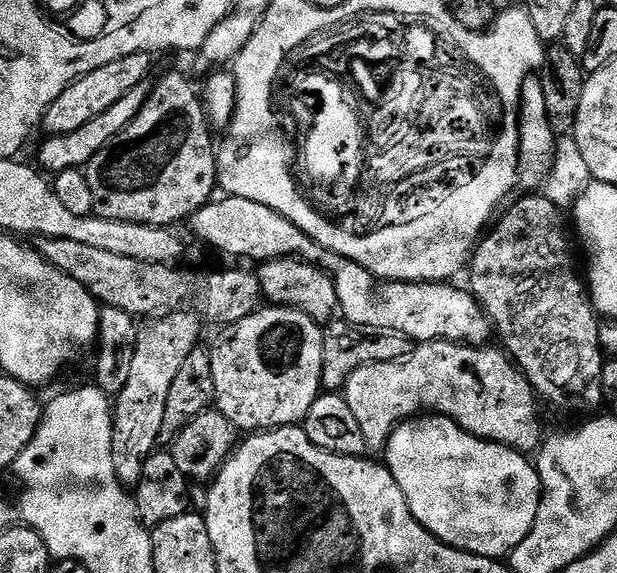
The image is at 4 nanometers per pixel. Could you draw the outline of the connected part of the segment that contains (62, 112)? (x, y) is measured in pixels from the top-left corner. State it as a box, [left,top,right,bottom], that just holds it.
[42,51,154,135]

